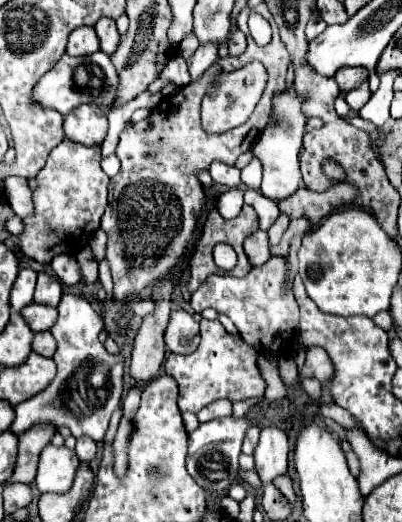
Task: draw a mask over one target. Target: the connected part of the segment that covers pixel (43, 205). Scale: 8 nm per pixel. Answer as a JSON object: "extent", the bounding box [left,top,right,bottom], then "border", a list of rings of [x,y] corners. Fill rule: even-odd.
{"extent":[19,140,109,264],"border":[[[63,140],[51,154],[37,178],[29,182],[35,202],[35,214],[25,218],[25,232],[19,236],[25,256],[49,264],[55,254],[77,254],[87,244],[91,232],[99,228],[101,214],[107,206],[109,176],[101,170],[101,148],[81,146],[71,140]]]}

